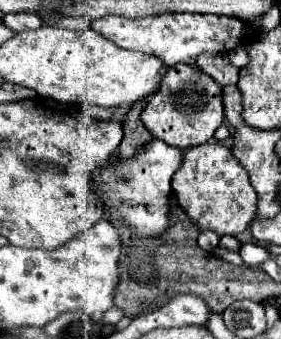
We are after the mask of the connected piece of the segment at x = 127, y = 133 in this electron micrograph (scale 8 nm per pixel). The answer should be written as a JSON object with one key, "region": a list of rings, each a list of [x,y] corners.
{"region":[[[139,101],[139,105],[135,105],[135,109],[129,109],[125,115],[123,141],[117,149],[119,159],[131,159],[135,153],[139,153],[139,149],[149,145],[153,139],[153,135],[147,131],[147,127],[141,121],[143,105],[145,105],[145,101]]]}

